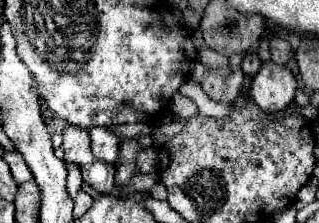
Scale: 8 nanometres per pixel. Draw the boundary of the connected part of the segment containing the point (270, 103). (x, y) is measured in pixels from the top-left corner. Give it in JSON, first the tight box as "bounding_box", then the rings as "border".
{"bounding_box":[249,62,297,112],"border":[[[267,62],[253,76],[249,98],[263,112],[279,112],[293,102],[295,90],[297,90],[297,80],[291,74],[291,70],[275,62]]]}

